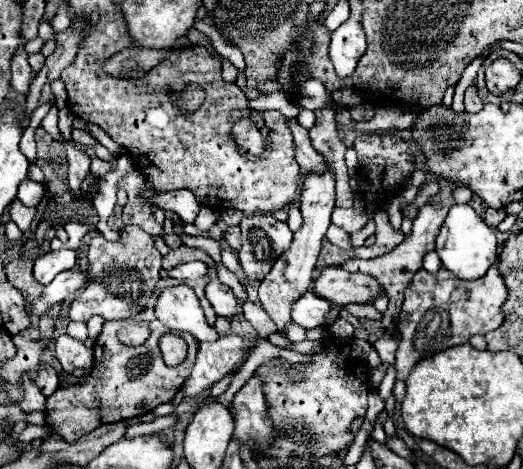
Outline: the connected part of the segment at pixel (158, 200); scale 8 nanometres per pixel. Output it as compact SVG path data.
M148 183L140 189L138 193L140 199L148 201L150 205L164 209L164 211L174 211L180 215L180 219L184 223L192 223L200 211L200 205L196 203L196 197L188 191L188 189L180 189L180 191L166 191L166 193L158 193L154 187L150 187Z

